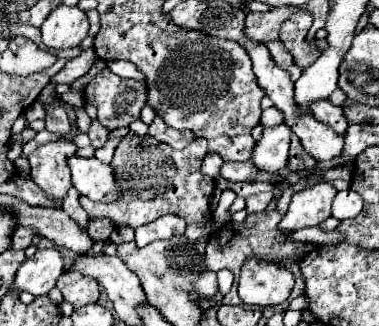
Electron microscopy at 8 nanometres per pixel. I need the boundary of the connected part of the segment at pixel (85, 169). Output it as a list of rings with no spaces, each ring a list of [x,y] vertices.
[[[73,155],[69,157],[69,167],[73,187],[91,201],[107,203],[121,197],[121,189],[115,183],[115,171],[111,165],[105,165],[95,157],[83,159]]]

